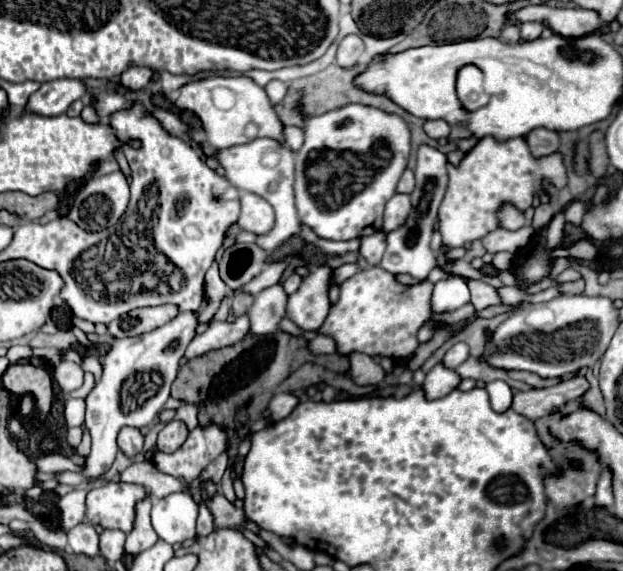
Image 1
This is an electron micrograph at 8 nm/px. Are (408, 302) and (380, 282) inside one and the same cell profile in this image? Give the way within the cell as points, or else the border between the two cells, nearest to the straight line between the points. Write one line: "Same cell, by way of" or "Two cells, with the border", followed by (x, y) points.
Same cell, by way of (390, 294)

